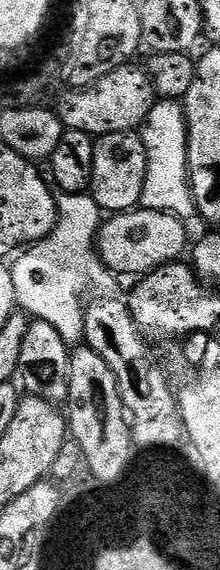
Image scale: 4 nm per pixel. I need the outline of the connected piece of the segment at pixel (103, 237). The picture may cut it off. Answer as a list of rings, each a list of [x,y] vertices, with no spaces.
[[[136,207],[132,212],[110,215],[97,232],[97,255],[110,273],[140,278],[164,264],[172,264],[185,248],[186,225],[177,216]]]

